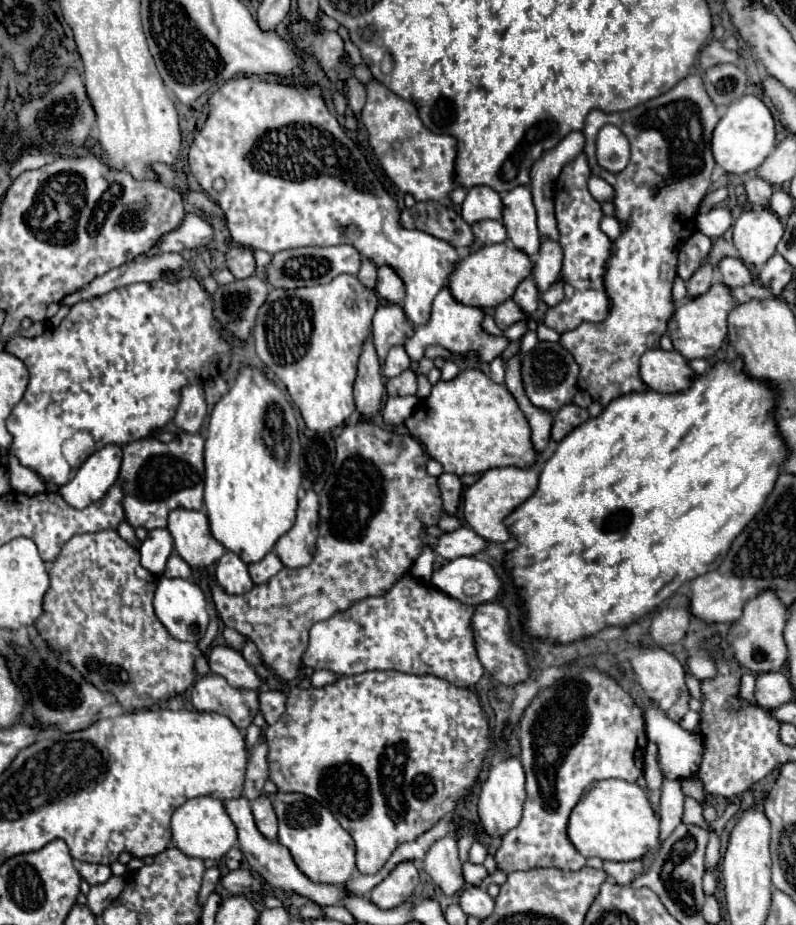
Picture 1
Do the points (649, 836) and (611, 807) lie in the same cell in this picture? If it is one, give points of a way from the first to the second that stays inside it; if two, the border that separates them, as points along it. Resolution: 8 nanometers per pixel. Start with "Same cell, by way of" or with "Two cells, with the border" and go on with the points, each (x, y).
Same cell, by way of (640, 836), (622, 809)

